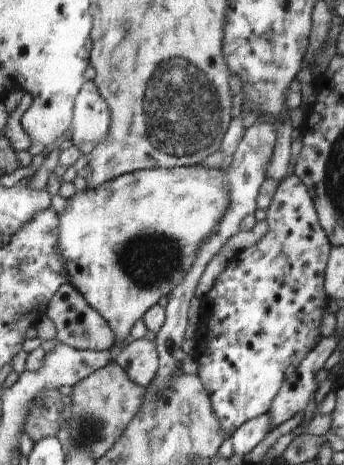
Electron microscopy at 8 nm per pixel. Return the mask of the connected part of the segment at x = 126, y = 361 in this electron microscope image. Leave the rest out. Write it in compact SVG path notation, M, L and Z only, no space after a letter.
M136 339L126 347L115 352L114 362L126 371L126 375L138 383L140 387L148 388L159 367L156 341Z

